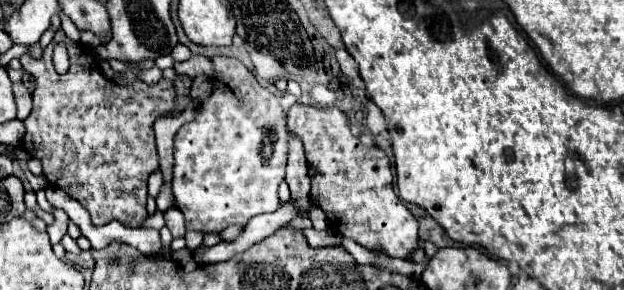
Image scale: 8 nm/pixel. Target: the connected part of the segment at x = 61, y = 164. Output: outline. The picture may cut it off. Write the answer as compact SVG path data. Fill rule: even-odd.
M59 28L51 44L45 48L41 60L33 60L27 54L21 58L23 70L31 74L37 82L33 90L33 112L25 120L23 148L27 150L29 156L35 156L43 162L43 176L51 186L65 190L71 198L79 200L91 212L93 224L105 226L111 220L119 220L127 228L139 228L141 222L147 218L147 208L145 208L147 178L151 172L157 170L153 122L155 118L175 108L175 86L173 80L167 78L161 78L157 84L151 86L141 80L119 86L117 82L105 78L99 72L99 66L97 62L93 62L93 58L89 60L91 52L93 50L85 48L81 42L69 40L65 32ZM57 42L67 44L69 60L71 60L71 68L63 76L55 72L51 62L53 46Z

